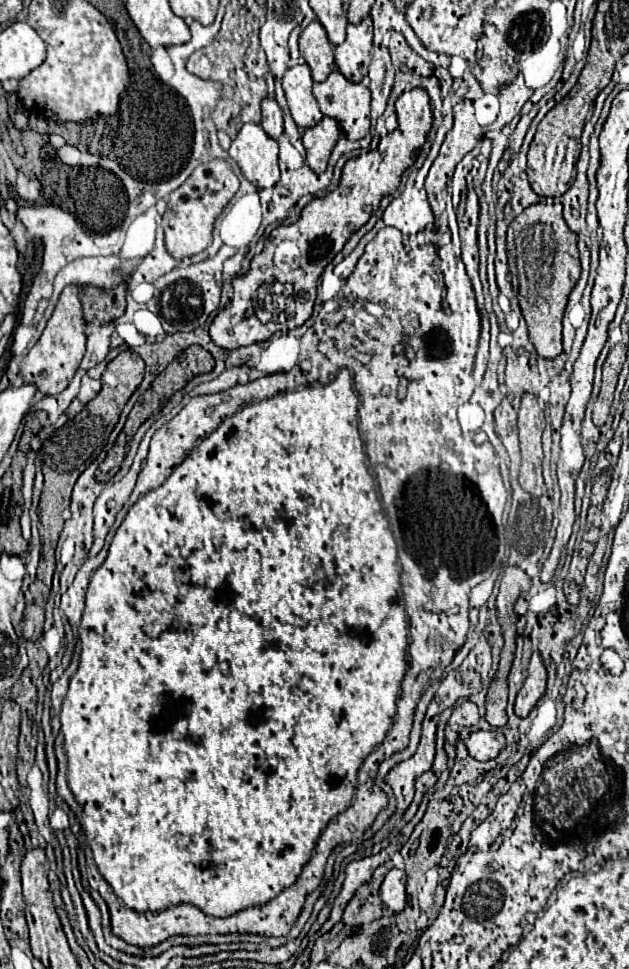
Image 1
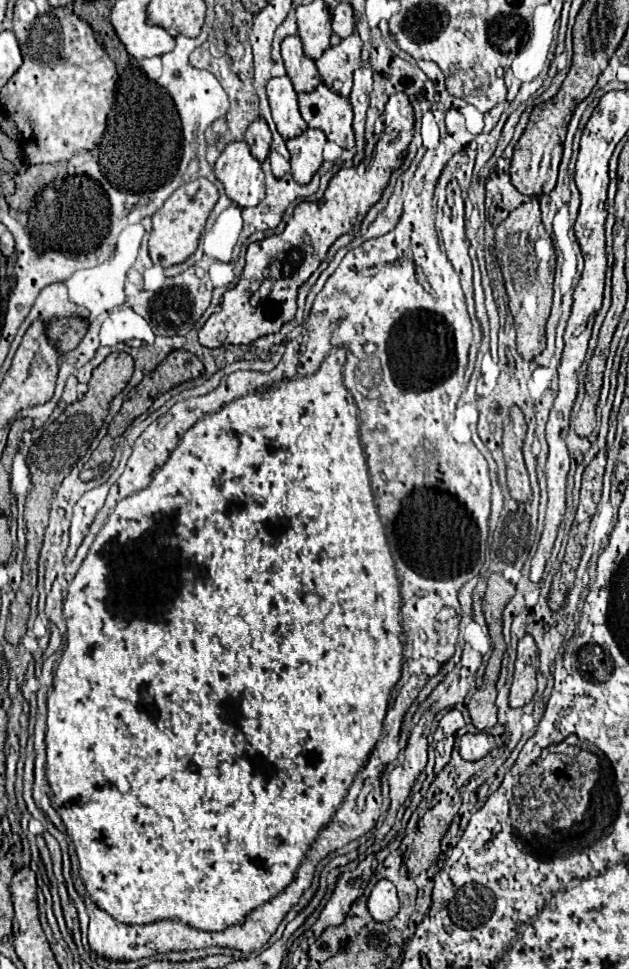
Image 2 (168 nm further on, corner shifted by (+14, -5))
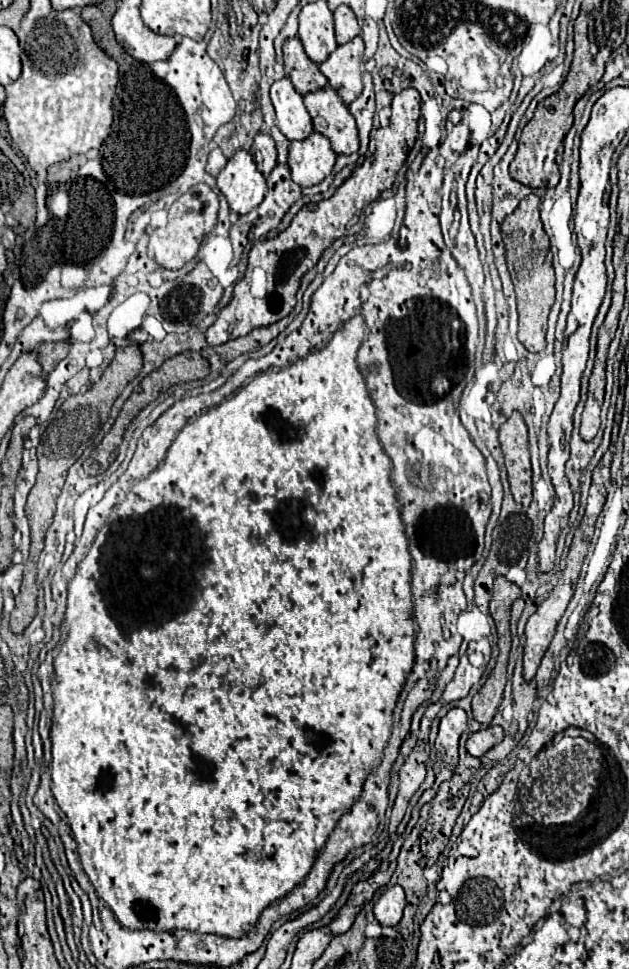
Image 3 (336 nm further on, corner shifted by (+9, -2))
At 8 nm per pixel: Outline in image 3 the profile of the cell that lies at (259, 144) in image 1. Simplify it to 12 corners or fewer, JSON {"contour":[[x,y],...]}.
{"contour":[[237,150],[217,176],[229,208],[257,208],[267,178],[247,150]]}

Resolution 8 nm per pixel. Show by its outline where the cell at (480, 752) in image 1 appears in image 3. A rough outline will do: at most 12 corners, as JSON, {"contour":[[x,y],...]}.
{"contour":[[487,726],[467,740],[467,752],[483,756],[503,740],[501,726]]}

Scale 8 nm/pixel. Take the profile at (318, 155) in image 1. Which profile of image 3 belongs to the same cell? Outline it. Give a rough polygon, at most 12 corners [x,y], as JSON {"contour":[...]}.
{"contour":[[311,132],[289,146],[301,186],[319,184],[335,164],[329,140]]}

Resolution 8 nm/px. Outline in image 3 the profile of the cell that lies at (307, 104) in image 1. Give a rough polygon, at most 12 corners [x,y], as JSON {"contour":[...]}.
{"contour":[[287,76],[273,82],[277,126],[305,140],[313,122]]}

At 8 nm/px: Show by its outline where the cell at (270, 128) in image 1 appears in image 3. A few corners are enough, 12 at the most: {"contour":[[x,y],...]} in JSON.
{"contour":[[259,132],[251,146],[257,168],[267,176],[277,164],[275,140]]}

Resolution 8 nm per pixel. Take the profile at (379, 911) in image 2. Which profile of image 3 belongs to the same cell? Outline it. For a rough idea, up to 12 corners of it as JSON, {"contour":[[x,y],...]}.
{"contour":[[389,886],[375,904],[381,926],[395,926],[405,908],[401,886]]}

